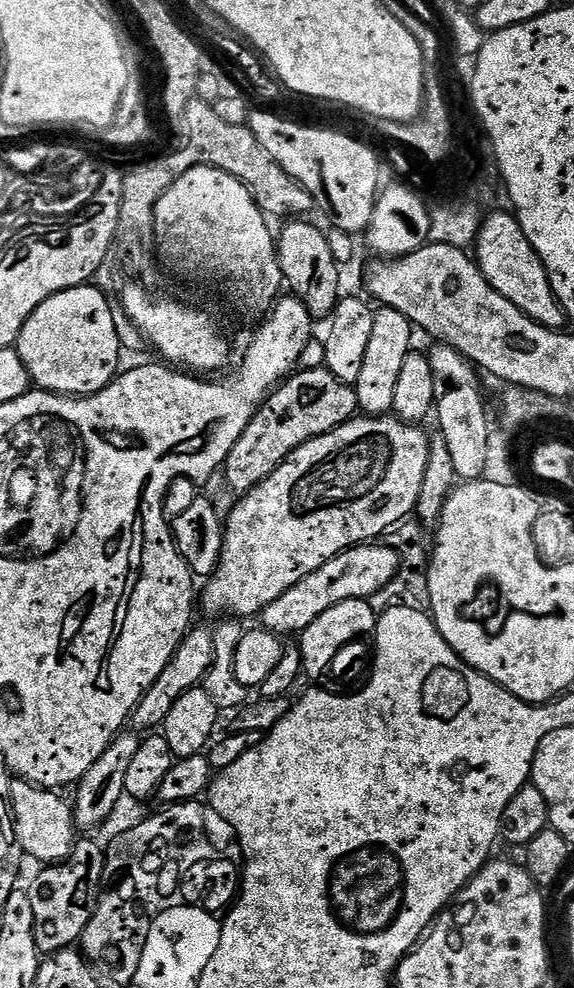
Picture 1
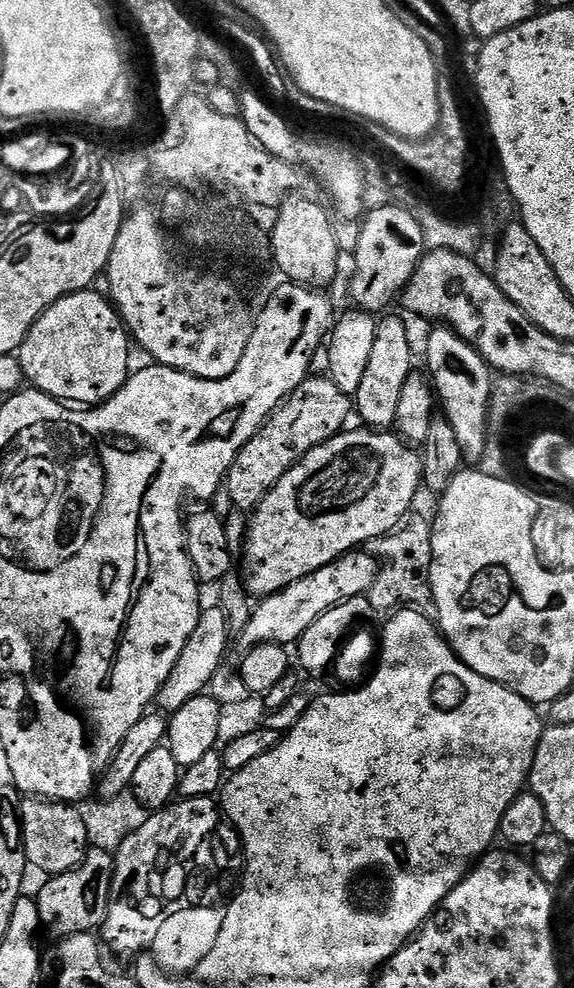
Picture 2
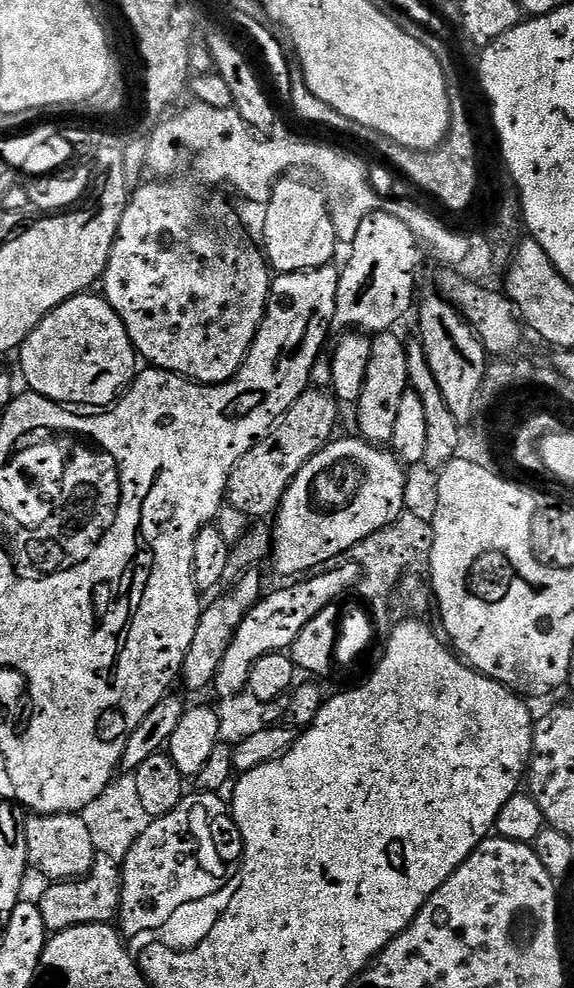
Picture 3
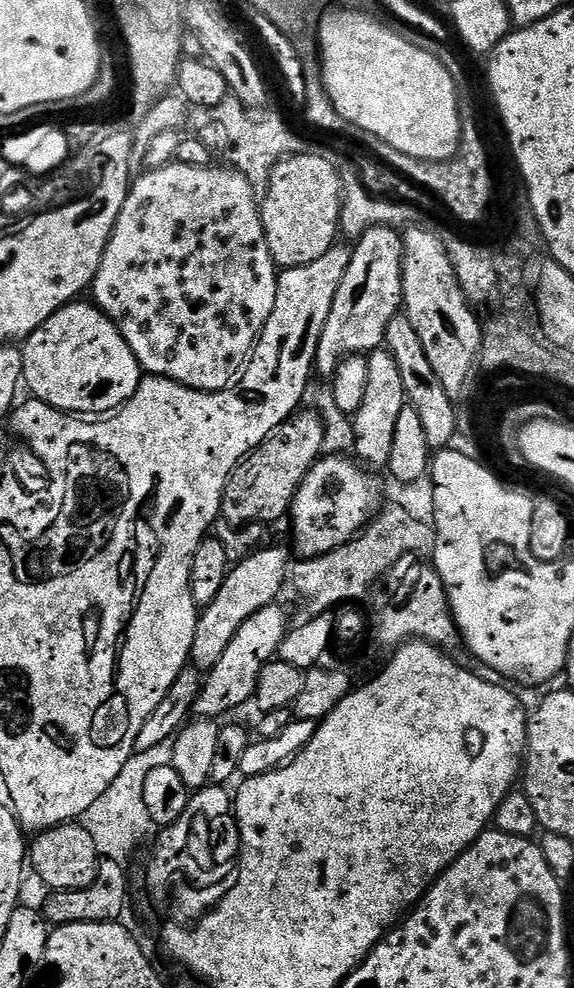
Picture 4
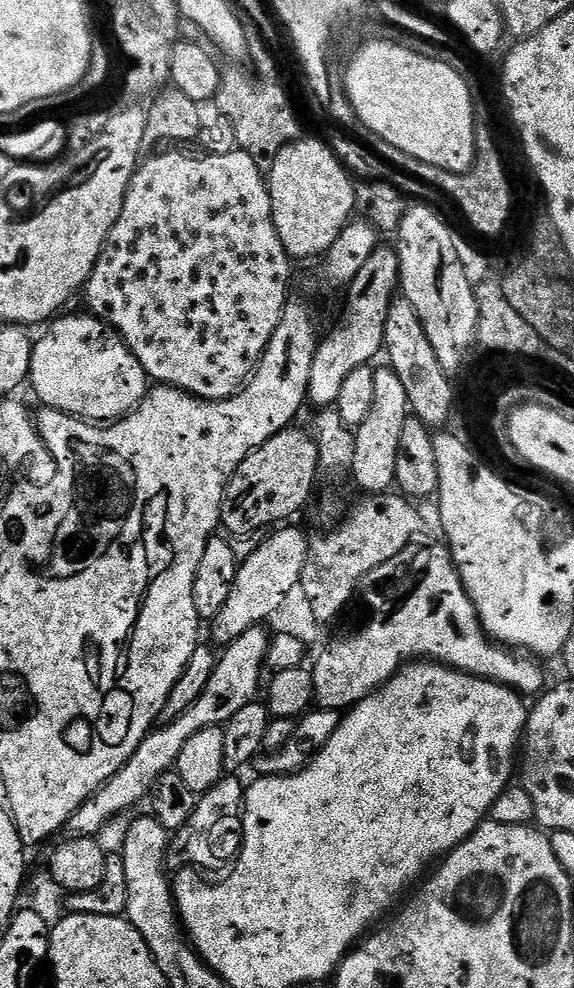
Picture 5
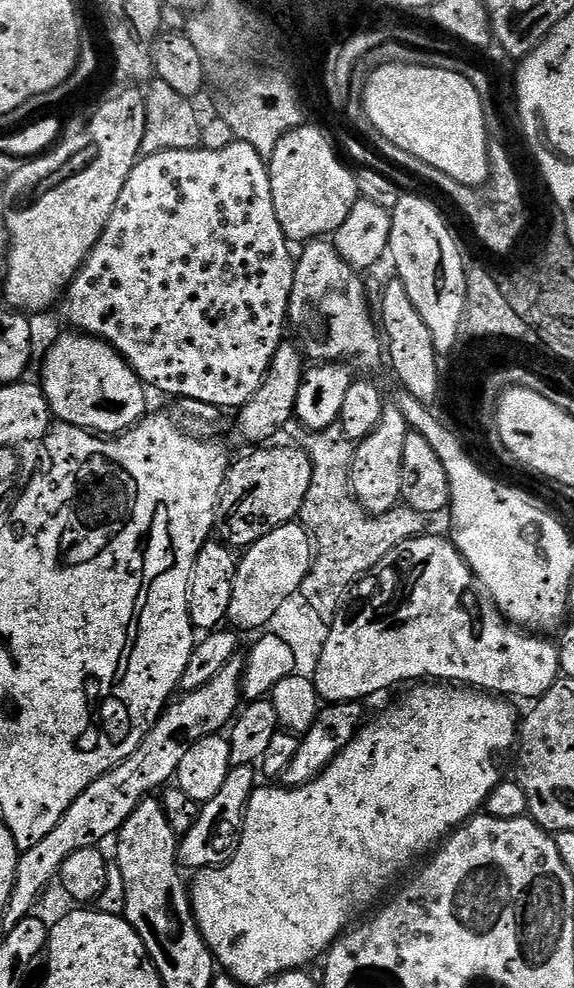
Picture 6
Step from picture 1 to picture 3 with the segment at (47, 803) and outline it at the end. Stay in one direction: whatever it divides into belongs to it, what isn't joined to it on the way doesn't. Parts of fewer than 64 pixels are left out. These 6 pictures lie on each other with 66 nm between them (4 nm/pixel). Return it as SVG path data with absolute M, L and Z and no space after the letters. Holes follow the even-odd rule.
M63 812L41 816L32 814L27 817L23 825L26 838L26 850L31 871L41 872L45 881L59 882L62 880L78 880L87 876L94 866L98 853L94 848L93 839L90 838L89 827L80 814Z

